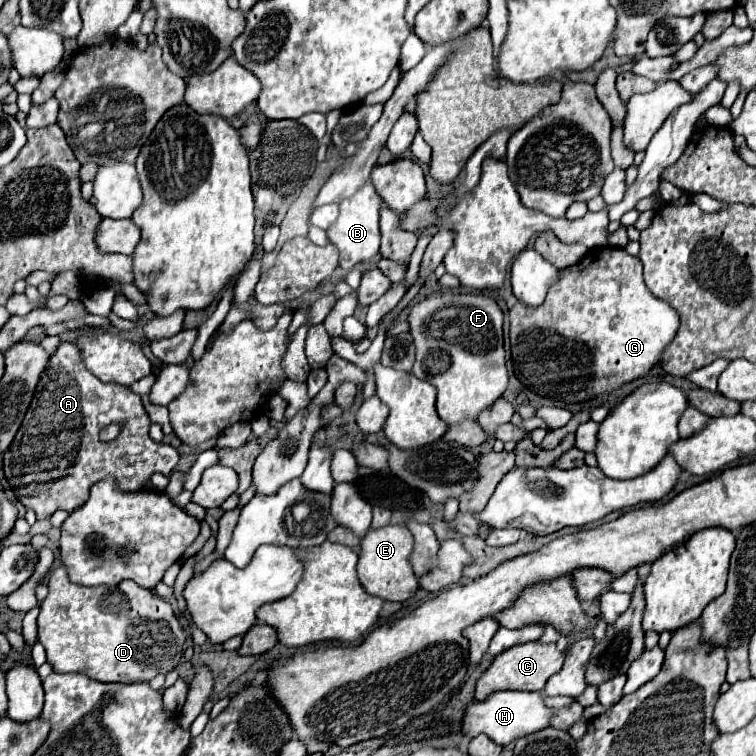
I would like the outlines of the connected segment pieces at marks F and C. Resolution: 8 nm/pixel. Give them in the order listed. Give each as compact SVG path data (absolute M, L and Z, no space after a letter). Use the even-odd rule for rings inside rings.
M482 293L432 295L418 301L408 315L410 335L416 343L416 361L412 373L424 377L440 393L438 415L448 425L464 419L476 419L482 409L502 397L508 385L502 341L502 309ZM472 347L472 351L464 349Z
M526 641L518 643L516 647L510 647L496 655L490 663L490 667L478 677L476 681L476 699L484 701L486 695L492 691L542 691L546 681L560 671L564 663L564 653L556 647L556 643L540 643L540 641Z

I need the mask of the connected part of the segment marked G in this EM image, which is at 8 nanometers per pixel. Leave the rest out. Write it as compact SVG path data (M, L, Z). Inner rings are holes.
M604 245L590 249L584 259L560 271L558 281L552 283L546 301L530 307L518 301L510 309L510 347L512 365L518 381L530 391L558 399L564 403L580 403L600 393L610 393L624 383L646 375L660 359L660 353L674 339L680 325L680 315L662 299L650 295L642 281L640 259L628 255L620 247Z

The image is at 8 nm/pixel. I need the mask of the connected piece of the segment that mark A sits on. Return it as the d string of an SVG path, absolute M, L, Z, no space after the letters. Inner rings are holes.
M62 341L50 355L12 447L4 453L4 473L18 501L34 509L38 519L48 519L56 509L74 511L84 505L90 487L106 477L114 477L120 491L138 491L154 473L170 475L178 451L152 441L148 429L150 419L140 397L128 387L102 383L84 367L78 347ZM110 423L120 423L122 433L116 441L102 443L98 433Z

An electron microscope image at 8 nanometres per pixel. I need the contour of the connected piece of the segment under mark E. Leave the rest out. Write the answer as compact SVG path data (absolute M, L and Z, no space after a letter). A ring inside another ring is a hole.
M388 525L382 529L370 529L360 543L358 555L358 577L362 587L384 601L406 601L418 589L418 579L410 565L412 553L412 533L404 525Z

